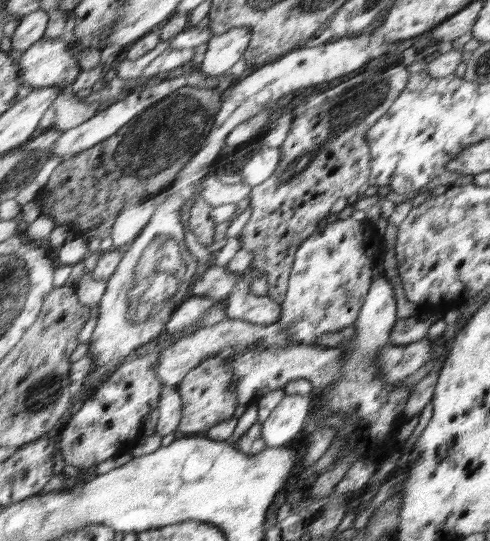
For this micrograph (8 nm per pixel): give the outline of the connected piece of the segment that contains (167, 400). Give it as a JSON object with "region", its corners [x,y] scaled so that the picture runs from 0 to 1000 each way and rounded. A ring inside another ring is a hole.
{"region":[[[335,712],[320,754],[324,771],[316,804],[335,810],[359,797],[363,782],[371,776],[371,736],[357,713]]]}

